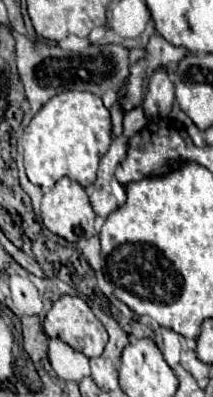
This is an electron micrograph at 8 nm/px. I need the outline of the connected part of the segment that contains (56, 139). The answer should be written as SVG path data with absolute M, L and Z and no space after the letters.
M67 91L51 97L43 109L31 119L23 135L25 171L33 185L49 191L61 177L69 177L83 187L97 177L101 157L111 145L111 117L103 101L85 91Z

